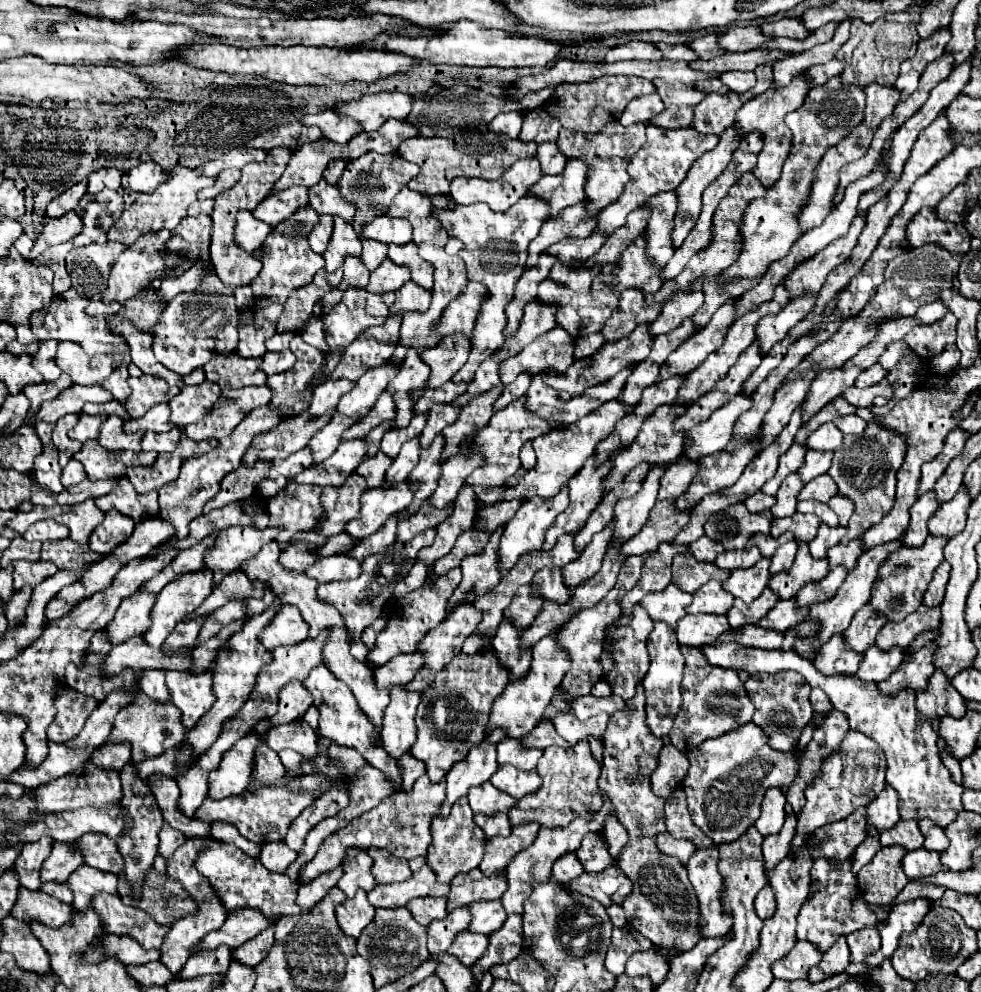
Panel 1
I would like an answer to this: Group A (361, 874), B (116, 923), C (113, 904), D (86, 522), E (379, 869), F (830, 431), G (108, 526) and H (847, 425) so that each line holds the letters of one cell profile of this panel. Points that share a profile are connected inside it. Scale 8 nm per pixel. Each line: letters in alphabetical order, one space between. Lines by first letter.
A
B C
D
E
F
G
H

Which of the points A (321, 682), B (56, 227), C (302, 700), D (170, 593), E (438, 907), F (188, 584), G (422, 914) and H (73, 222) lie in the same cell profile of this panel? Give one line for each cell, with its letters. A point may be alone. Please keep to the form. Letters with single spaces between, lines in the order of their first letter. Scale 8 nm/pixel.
A
B H
C
D F
E G

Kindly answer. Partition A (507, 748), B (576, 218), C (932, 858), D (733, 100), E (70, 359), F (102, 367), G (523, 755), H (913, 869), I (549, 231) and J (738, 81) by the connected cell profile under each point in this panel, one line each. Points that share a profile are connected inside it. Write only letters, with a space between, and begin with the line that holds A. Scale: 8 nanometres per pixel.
A G
B I
C H
D
E F
J

